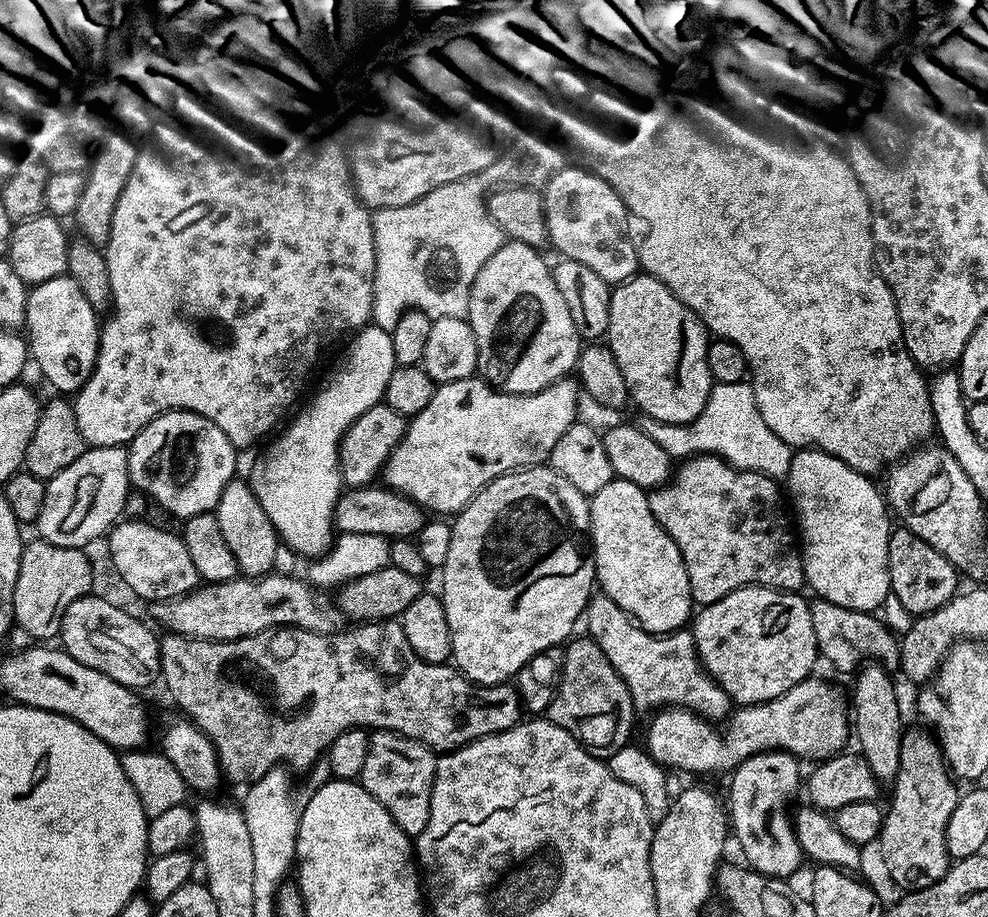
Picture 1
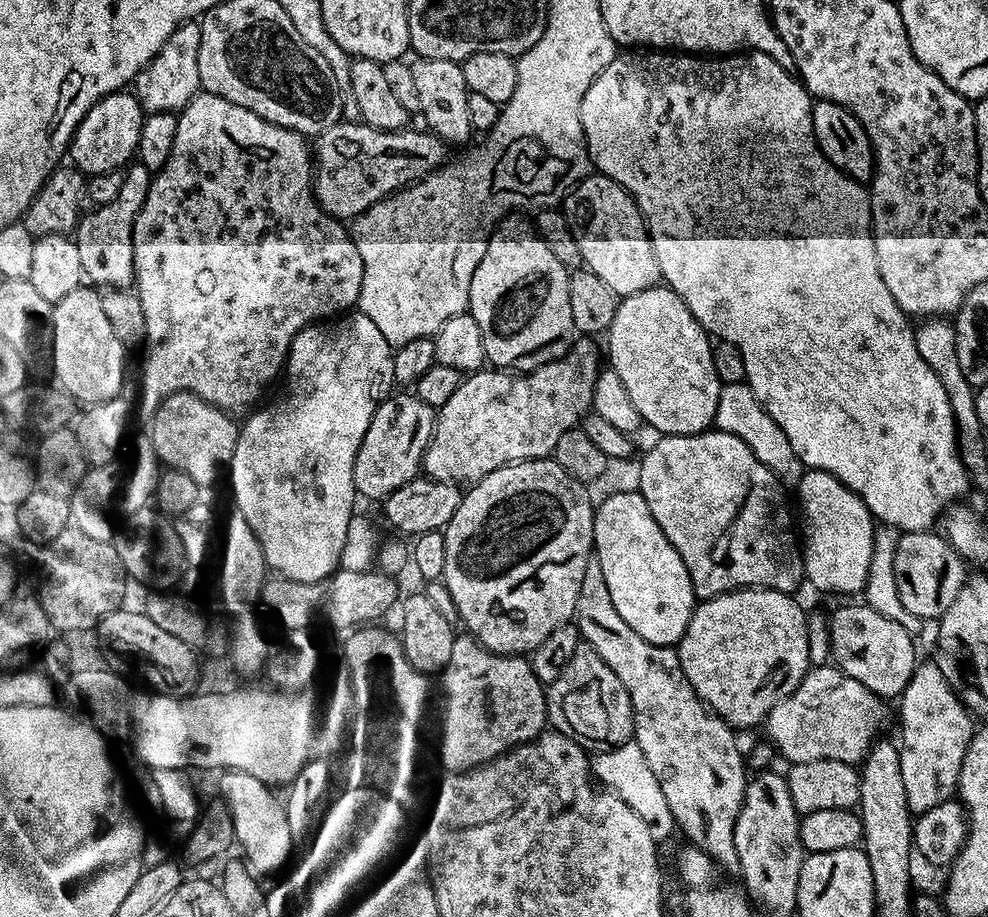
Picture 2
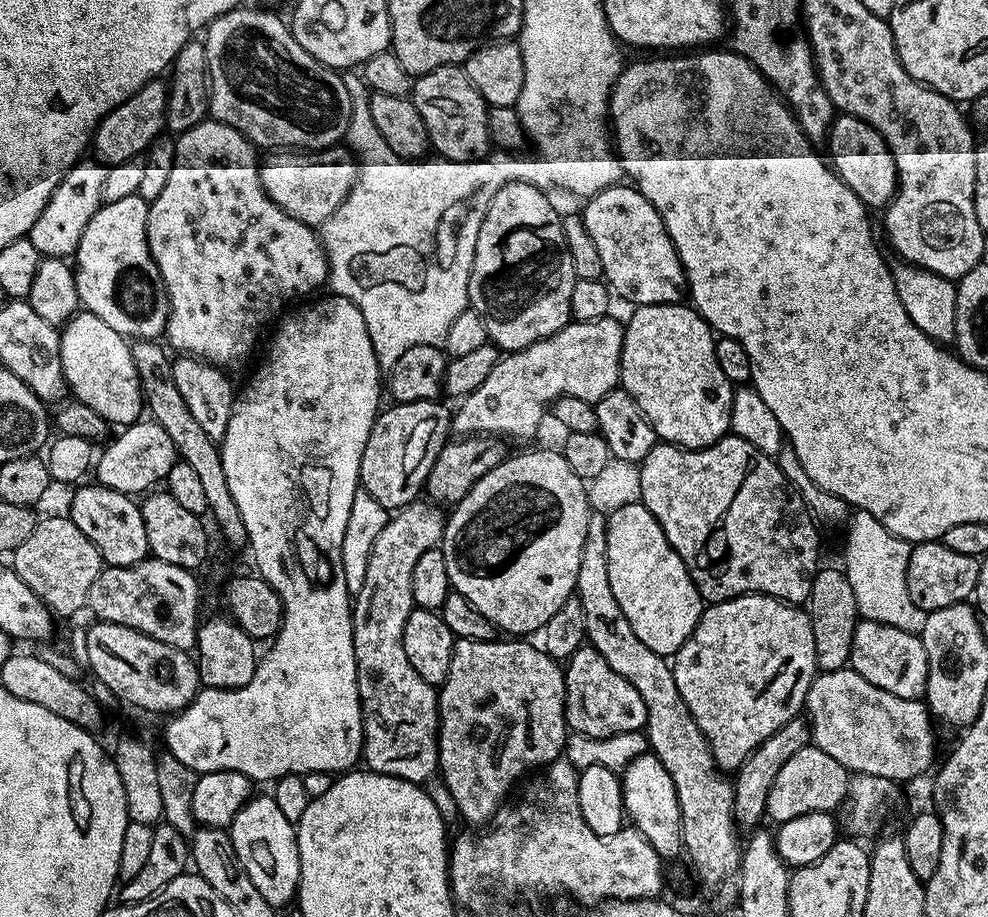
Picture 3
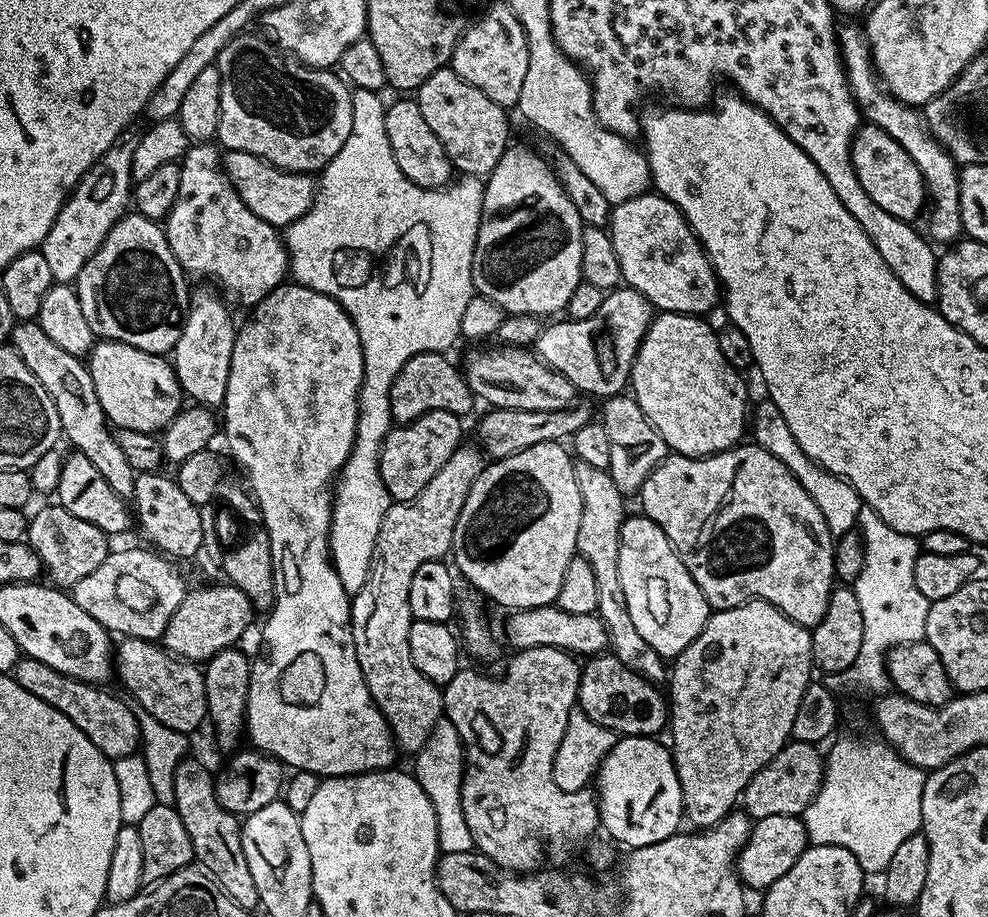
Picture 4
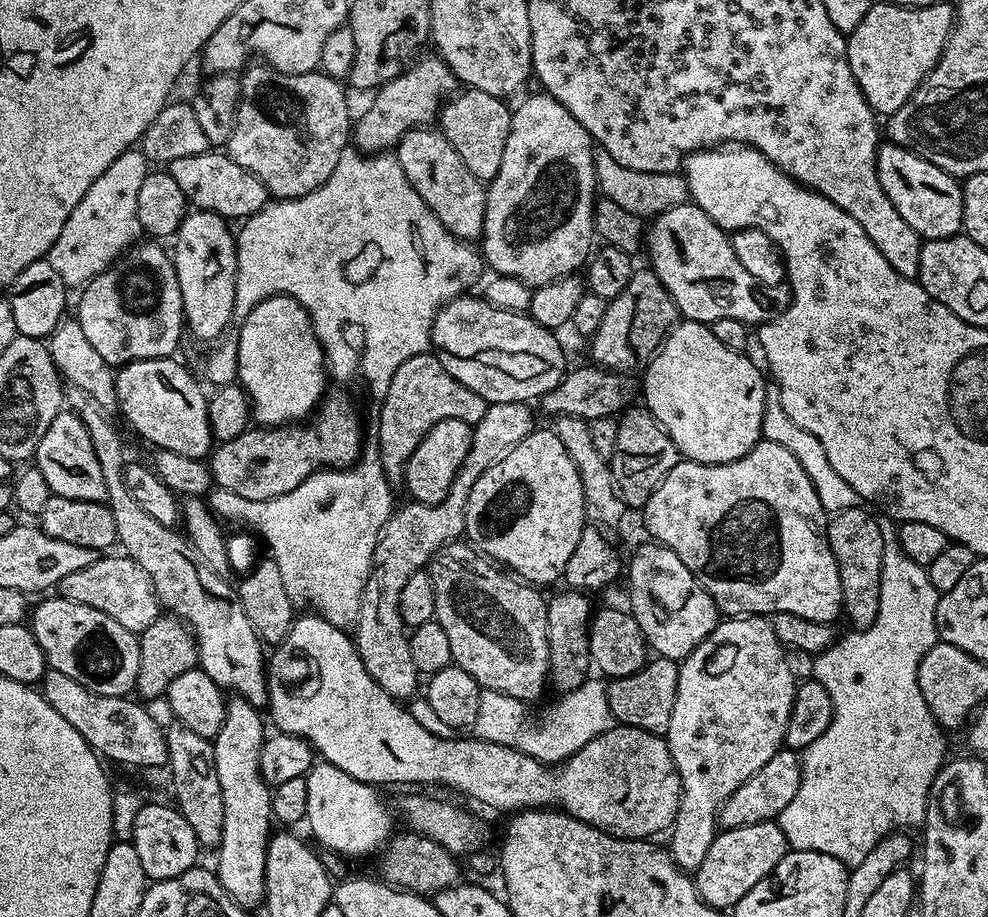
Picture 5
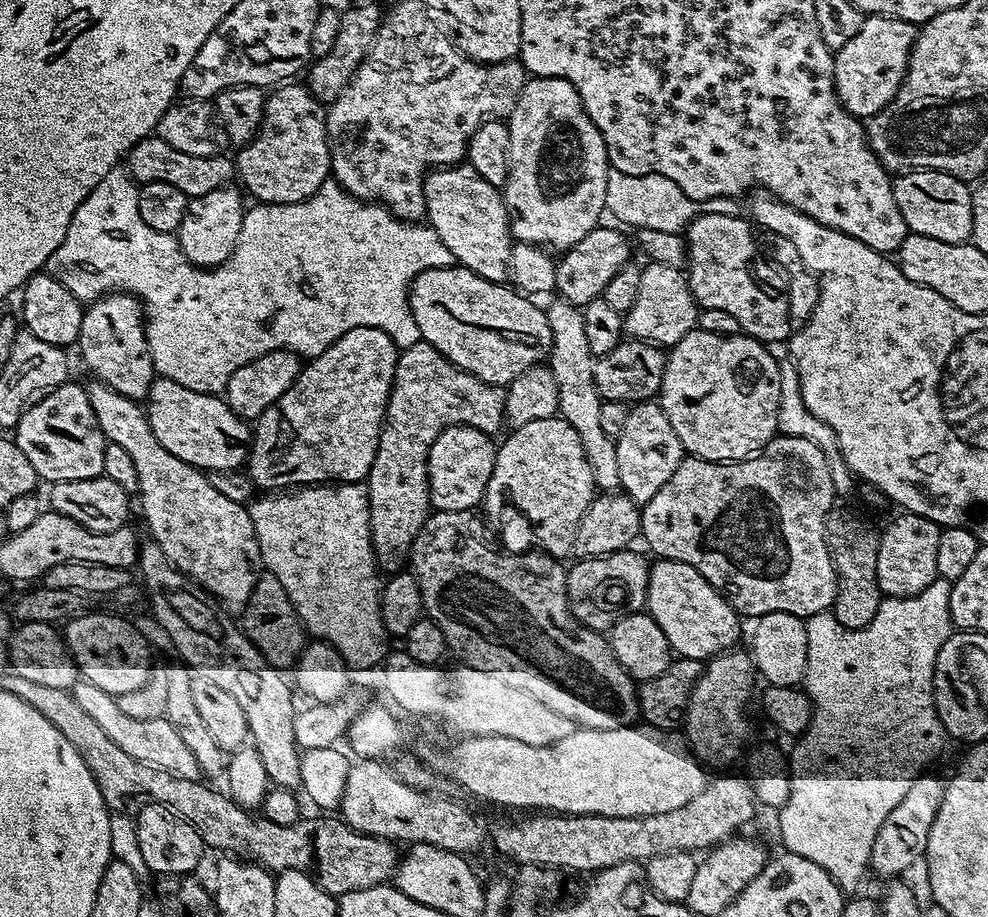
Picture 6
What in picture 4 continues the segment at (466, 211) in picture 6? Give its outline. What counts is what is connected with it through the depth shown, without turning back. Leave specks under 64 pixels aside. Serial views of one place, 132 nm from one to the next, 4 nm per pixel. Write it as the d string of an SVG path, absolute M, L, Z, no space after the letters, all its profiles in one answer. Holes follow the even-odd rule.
M396 98L384 109L384 125L386 126L386 138L390 138L390 150L394 150L394 162L398 162L398 170L423 188L446 188L453 183L454 169L446 150L442 150L442 142L438 142L438 137L434 130L430 130L430 125L426 123L426 118L422 118L422 110L418 106L415 98Z

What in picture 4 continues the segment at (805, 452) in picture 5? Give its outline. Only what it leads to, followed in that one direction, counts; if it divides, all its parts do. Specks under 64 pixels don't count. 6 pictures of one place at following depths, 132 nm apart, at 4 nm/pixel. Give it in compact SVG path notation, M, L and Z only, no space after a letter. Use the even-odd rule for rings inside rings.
M770 399L761 400L761 404L757 408L755 405L750 414L751 439L762 450L774 454L774 458L778 458L778 462L782 462L782 466L786 466L786 470L790 470L790 474L794 474L794 478L798 478L798 482L802 482L802 490L806 490L806 494L810 494L810 498L814 498L814 506L818 506L818 510L822 510L822 518L826 518L826 526L832 531L833 537L837 538L853 531L860 523L862 507L860 495L856 493L854 486L850 486L841 476L835 476L821 464L812 461L804 453L802 446L798 446L798 438L794 438L794 434L790 434L790 426L786 426L786 418L782 418L782 410L778 410L778 406L774 406L774 402Z

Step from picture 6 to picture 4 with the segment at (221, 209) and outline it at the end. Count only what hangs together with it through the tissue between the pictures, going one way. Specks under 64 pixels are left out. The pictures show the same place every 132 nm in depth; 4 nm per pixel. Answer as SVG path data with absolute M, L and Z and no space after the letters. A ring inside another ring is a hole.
M211 287L208 288L200 288L190 296L184 322L180 325L180 337L170 353L170 359L176 370L181 393L187 399L189 396L192 399L189 401L197 405L216 410L223 405L226 398L230 354L234 354L238 328L235 323L232 325L232 316L228 313L229 305Z

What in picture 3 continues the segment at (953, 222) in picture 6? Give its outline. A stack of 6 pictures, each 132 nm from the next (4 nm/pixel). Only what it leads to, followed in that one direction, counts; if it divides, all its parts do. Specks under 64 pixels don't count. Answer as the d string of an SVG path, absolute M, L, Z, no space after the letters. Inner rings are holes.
M837 115L832 121L832 129L826 137L827 155L830 167L837 176L858 194L858 198L869 210L887 208L896 194L896 167L894 158L878 130L853 116Z

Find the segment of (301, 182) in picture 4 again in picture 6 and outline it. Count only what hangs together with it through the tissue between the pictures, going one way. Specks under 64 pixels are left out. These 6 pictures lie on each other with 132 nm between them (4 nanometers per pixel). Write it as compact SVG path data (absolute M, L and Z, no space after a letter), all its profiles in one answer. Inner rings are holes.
M155 134L147 136L135 144L126 157L126 171L137 185L149 184L150 182L170 182L177 190L188 197L210 194L210 190L227 188L234 180L234 164L227 155L221 154L210 158L198 158L190 154L182 154L182 150L174 150L162 138Z

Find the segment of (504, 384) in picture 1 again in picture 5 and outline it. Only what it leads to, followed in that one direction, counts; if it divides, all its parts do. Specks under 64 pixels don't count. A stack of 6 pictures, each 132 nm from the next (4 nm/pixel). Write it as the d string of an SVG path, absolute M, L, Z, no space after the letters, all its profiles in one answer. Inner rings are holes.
M539 94L540 96L528 96L520 105L515 105L512 121L510 122L510 134L506 138L506 151L502 154L502 166L498 166L498 174L487 185L488 197L486 198L486 218L484 219L484 234L482 237L482 260L488 264L491 270L498 276L509 276L518 278L523 284L529 286L541 286L554 283L563 276L571 276L577 271L576 267L583 265L589 259L593 251L594 229L592 226L592 205L598 199L598 189L596 186L596 152L594 151L594 141L591 134L552 96Z

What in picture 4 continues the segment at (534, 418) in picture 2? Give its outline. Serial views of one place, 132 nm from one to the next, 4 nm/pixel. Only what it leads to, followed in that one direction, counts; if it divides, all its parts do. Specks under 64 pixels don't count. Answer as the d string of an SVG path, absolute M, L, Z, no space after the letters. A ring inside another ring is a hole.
M621 286L605 295L602 306L598 306L598 314L581 320L560 318L561 320L552 322L557 324L549 323L535 340L534 351L545 364L550 365L556 372L562 373L575 386L577 393L589 392L592 396L600 396L599 398L618 396L629 387L632 363L636 361L646 330L652 325L653 315L654 309L642 293Z

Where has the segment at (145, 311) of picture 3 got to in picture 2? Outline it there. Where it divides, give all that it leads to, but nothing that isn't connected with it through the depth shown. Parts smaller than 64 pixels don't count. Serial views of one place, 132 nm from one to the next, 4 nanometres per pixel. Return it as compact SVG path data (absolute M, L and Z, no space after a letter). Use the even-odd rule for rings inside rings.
M133 163L124 172L122 190L118 190L118 194L110 202L93 207L88 210L92 212L85 211L81 215L74 229L74 239L81 273L87 279L89 276L93 285L105 284L103 287L108 290L124 290L133 283L132 224L140 213L140 207L146 202L146 194L153 179L153 173L146 166Z

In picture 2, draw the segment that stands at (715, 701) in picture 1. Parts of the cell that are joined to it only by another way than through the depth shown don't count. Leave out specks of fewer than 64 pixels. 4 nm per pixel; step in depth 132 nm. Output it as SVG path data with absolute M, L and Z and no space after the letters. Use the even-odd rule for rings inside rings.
M595 555L588 559L586 574L582 574L574 623L580 631L583 643L598 650L602 662L606 662L606 666L610 666L610 670L618 674L622 686L626 686L632 703L634 743L642 746L642 754L646 754L646 762L650 762L654 778L658 778L658 783L662 785L662 794L666 802L670 802L677 829L681 833L684 831L688 835L687 839L696 847L710 854L710 858L721 869L739 869L738 850L734 846L734 826L742 810L750 772L746 767L745 753L742 748L740 752L739 746L736 745L737 733L717 712L712 711L700 700L694 686L690 686L682 670L682 662L675 647L663 648L646 642L646 638L634 634L634 630L630 630L630 626L622 622L622 614L618 614L618 610L614 610L614 602L610 602L610 590L602 574L602 565Z

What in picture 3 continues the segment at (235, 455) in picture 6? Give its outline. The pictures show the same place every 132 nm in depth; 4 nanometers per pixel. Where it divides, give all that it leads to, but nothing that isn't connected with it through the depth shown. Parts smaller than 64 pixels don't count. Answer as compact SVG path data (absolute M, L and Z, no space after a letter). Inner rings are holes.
M106 326L104 332L92 332L90 336L67 336L61 331L60 353L68 391L75 399L102 414L112 426L127 426L141 419L146 408L144 389L140 387L140 375L125 337L110 330L110 326Z

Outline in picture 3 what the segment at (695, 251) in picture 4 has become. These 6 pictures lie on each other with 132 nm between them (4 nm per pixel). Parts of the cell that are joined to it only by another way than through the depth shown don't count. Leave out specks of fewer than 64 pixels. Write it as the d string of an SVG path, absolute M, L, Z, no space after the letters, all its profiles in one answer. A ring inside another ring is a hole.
M621 182L615 184L612 188L607 188L598 194L587 197L585 204L588 205L582 209L584 225L586 226L586 230L590 233L590 238L594 241L594 246L597 248L598 254L602 258L602 270L604 271L603 279L606 281L608 287L612 289L613 293L619 297L619 299L621 296L622 299L629 300L629 302L632 303L632 306L639 306L641 304L679 304L685 299L688 279L684 273L682 262L674 250L674 242L670 238L670 234L666 230L666 226L662 222L662 218L658 214L658 210L654 210L652 203L650 203L636 187L629 186L627 183Z

